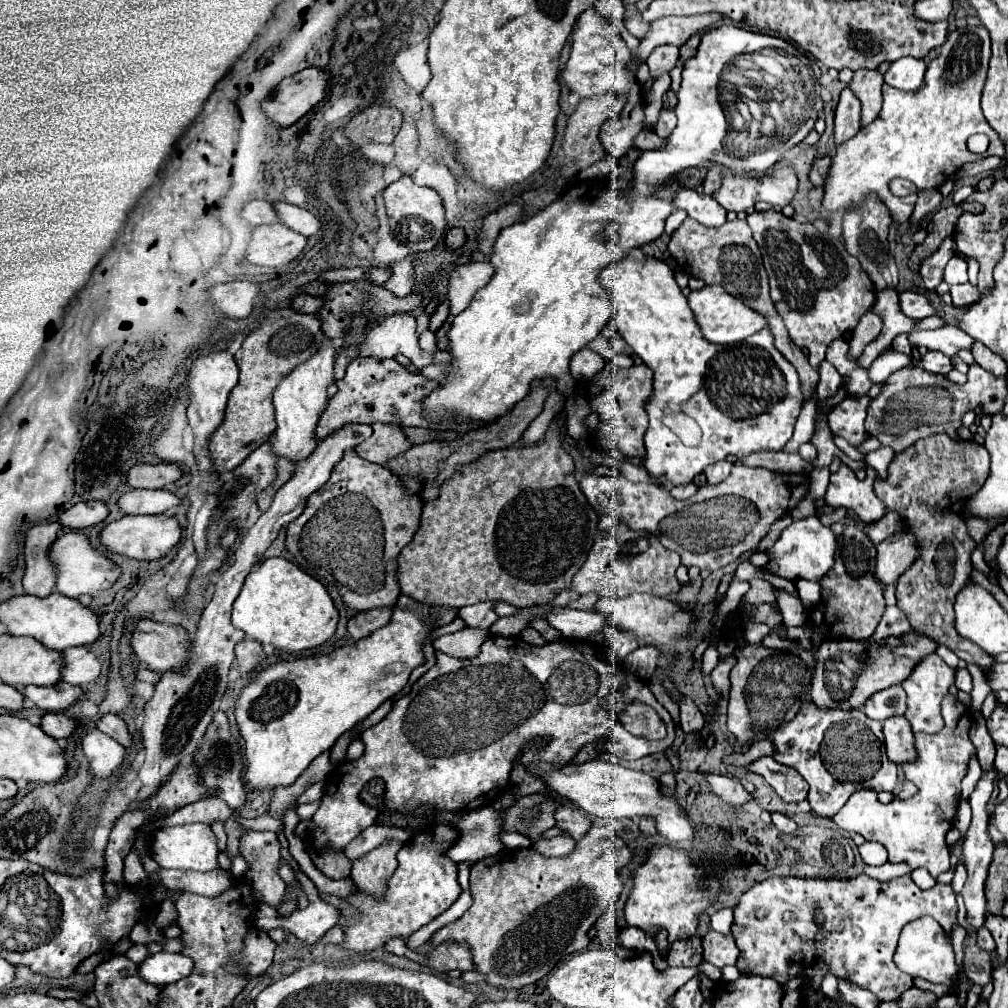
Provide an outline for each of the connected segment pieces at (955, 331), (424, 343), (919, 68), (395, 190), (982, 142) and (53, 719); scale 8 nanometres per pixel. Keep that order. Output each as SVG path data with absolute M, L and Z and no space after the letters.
M952 324L938 330L912 330L908 334L908 340L912 348L926 346L928 350L940 350L946 356L956 354L960 348L970 350L974 342L970 336L966 336L966 332L962 332L958 326Z
M424 330L424 332L418 334L418 338L420 338L420 348L422 350L426 350L426 352L434 352L436 350L436 336L434 336L434 332Z
M906 56L892 62L888 72L884 74L884 82L898 90L918 90L924 82L924 74L926 74L926 62Z
M402 176L394 184L390 184L384 190L384 204L386 204L386 214L388 214L388 224L390 224L390 234L402 242L422 242L430 238L440 238L446 230L446 220L444 220L444 206L442 198L438 192L432 188L422 188L414 184L410 176Z
M976 134L968 139L967 146L970 151L974 153L979 153L984 149L987 149L989 139L986 135Z
M50 712L46 716L42 716L42 722L40 722L40 728L56 740L58 738L68 738L72 734L74 726L76 726L76 720L70 720L62 714L50 714Z

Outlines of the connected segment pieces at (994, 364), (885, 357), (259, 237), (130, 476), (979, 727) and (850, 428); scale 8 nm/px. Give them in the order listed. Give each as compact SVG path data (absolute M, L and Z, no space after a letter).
M974 342L974 348L972 348L972 356L974 356L974 360L984 368L984 370L988 370L990 374L994 374L994 376L1004 376L1006 374L1006 362L998 356L998 354L994 354L994 352L990 352L982 342Z
M902 352L882 354L882 356L878 356L878 358L872 362L872 366L868 368L870 380L872 380L874 384L884 382L890 374L894 374L896 370L908 366L910 362L912 362L912 356L906 356L906 354L902 354Z
M270 224L254 228L244 258L258 266L284 266L292 262L306 246L306 236L286 228L284 224Z
M140 464L132 466L126 472L126 482L130 488L146 488L146 490L156 490L166 484L176 482L182 476L180 466L176 464Z
M976 714L972 718L972 726L970 726L970 740L976 748L976 756L978 756L978 762L982 766L982 770L986 772L986 768L990 768L990 764L994 764L994 756L996 756L996 746L986 730L986 720L982 714Z
M848 396L846 400L842 400L842 404L838 404L838 408L834 408L834 412L830 412L828 416L832 434L846 438L856 448L862 446L870 438L864 426L870 402L870 396Z

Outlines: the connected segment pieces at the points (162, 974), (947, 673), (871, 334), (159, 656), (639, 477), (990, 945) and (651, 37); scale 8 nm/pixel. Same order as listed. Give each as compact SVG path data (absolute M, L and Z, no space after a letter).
M158 952L150 954L138 964L138 976L154 986L166 986L170 982L182 980L192 972L192 960L182 954Z
M936 654L926 656L926 660L918 662L918 668L902 682L902 688L908 694L908 710L906 720L910 722L914 732L926 732L926 734L938 734L944 728L944 720L940 716L940 704L942 696L948 694L948 688L954 684L954 668L946 666Z
M866 312L860 320L860 324L854 328L854 336L850 342L850 358L858 358L862 354L862 350L874 342L878 338L882 330L882 316L878 316L876 312Z
M142 618L142 620L136 620L130 646L132 646L132 652L136 654L136 658L142 664L146 664L150 670L160 670L160 672L166 672L172 668L180 670L186 660L186 648L190 646L190 634L182 628L172 626L172 624Z
M622 462L622 464L616 464L620 474L626 474L632 482L648 482L648 484L654 484L654 486L662 486L658 480L654 480L654 476L648 476L646 468L642 466L634 466L632 462Z
M986 926L978 928L978 934L976 934L976 944L978 944L978 948L980 948L980 950L988 950L988 952L996 948L994 938L992 938L992 934L990 934L990 930L988 930Z
M708 12L708 14L696 14L696 16L688 16L688 18L662 18L662 20L652 22L650 34L644 40L640 40L638 54L632 56L632 62L630 62L632 72L636 70L636 66L634 66L636 58L648 58L656 46L660 46L660 44L682 46L682 44L686 44L686 40L690 36L712 28L712 24L720 22L720 20L722 20L722 14Z

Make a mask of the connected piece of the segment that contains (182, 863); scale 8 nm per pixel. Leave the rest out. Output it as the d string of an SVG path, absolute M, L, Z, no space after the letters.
M204 822L196 824L184 824L184 826L170 826L170 828L160 828L152 834L152 844L150 844L150 854L152 858L162 866L170 870L188 870L188 872L210 872L218 868L218 840L212 832L212 828Z

